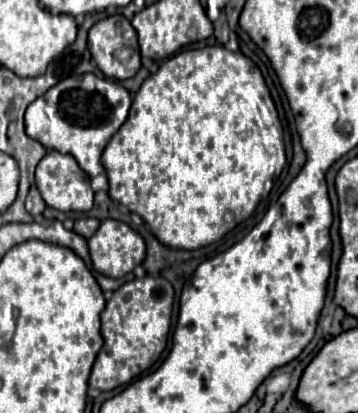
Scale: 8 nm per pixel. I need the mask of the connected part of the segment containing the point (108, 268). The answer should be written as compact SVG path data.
M105 219L89 239L93 267L107 277L125 277L145 261L145 241L123 221Z

